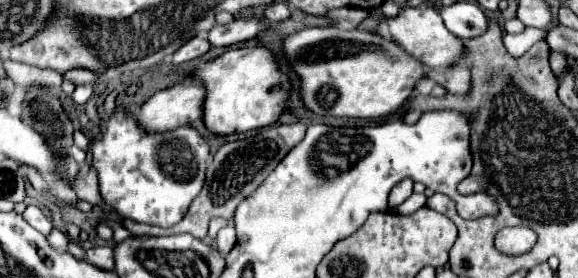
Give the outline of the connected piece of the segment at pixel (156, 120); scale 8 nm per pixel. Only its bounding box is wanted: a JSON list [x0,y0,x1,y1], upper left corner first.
[138,80,204,134]

